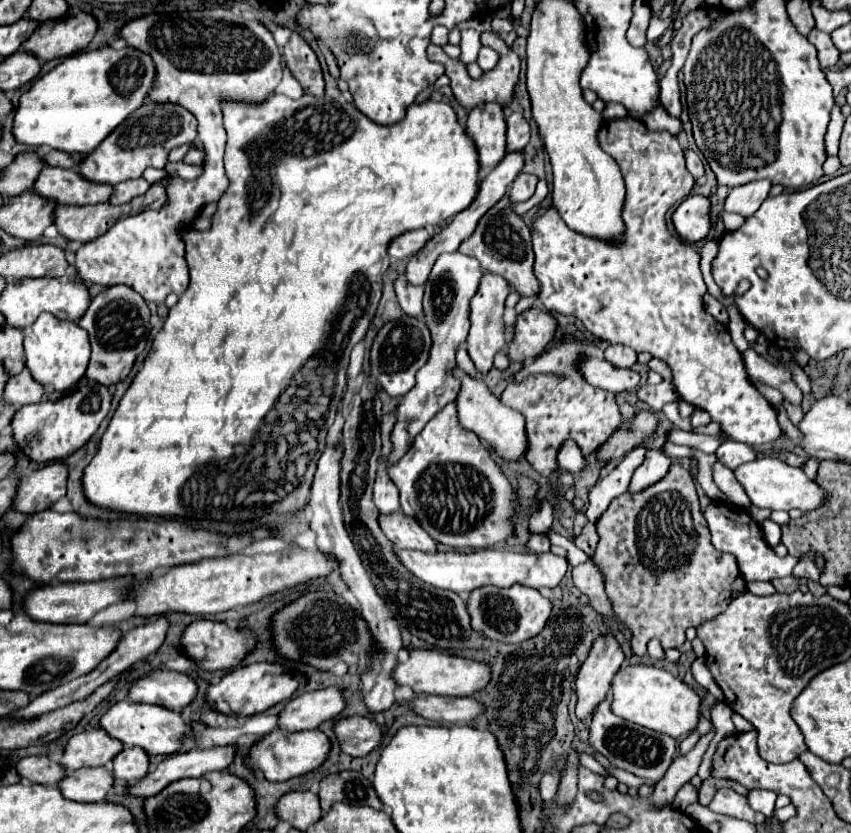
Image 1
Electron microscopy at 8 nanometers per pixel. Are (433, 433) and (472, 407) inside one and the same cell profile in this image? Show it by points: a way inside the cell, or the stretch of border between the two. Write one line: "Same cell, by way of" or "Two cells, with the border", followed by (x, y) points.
Two cells, with the border (456, 402), (461, 425), (466, 430), (476, 433), (477, 437), (487, 445), (493, 452), (493, 455), (500, 461)

